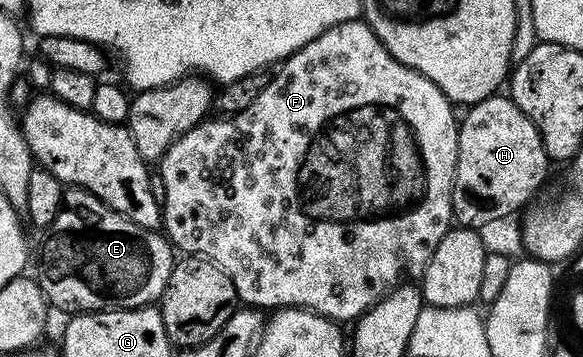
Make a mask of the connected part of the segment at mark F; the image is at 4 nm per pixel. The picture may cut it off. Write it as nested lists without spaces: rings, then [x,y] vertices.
[[[353,20],[332,26],[314,40],[310,40],[310,44],[306,44],[301,50],[295,50],[289,58],[285,58],[283,62],[279,63],[276,72],[276,75],[273,73],[269,77],[266,88],[262,88],[258,100],[254,100],[254,104],[250,104],[250,108],[242,108],[242,112],[231,116],[209,117],[207,120],[199,122],[194,128],[190,128],[190,132],[186,132],[178,140],[174,140],[174,144],[170,144],[170,148],[158,163],[158,172],[166,186],[166,200],[162,205],[162,230],[177,251],[182,250],[180,252],[185,255],[200,255],[201,258],[208,259],[218,269],[221,269],[233,281],[236,297],[245,307],[265,308],[264,306],[272,306],[271,308],[287,308],[298,306],[305,310],[313,310],[313,312],[321,314],[324,318],[331,318],[337,324],[345,324],[344,322],[348,321],[348,323],[351,323],[353,320],[361,318],[374,303],[379,302],[381,298],[385,298],[388,293],[396,289],[405,280],[423,279],[424,269],[428,266],[430,256],[434,256],[434,248],[438,248],[442,236],[446,236],[449,230],[453,229],[452,189],[456,183],[456,161],[458,160],[458,132],[460,131],[458,114],[452,111],[455,110],[453,103],[448,101],[444,93],[429,78],[422,76],[414,68],[403,66],[401,62],[394,60],[394,56],[390,56],[390,52],[382,44],[382,40],[378,40],[376,33],[363,20]]]

